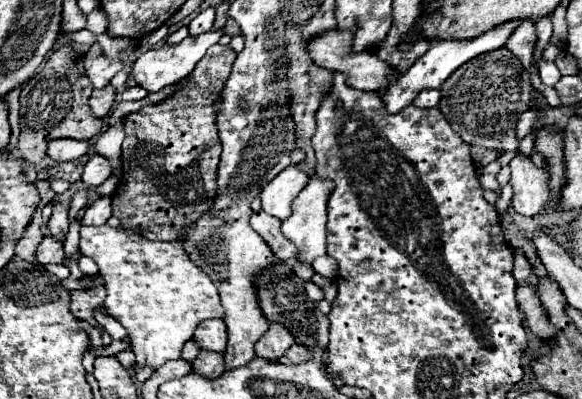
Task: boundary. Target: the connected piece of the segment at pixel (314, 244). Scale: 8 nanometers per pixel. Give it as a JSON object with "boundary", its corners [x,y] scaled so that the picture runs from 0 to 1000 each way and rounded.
{"boundary":[[[545,439],[531,444],[531,464],[514,484],[503,509],[503,539],[486,554],[486,589],[507,609],[510,654],[521,664],[538,664],[538,654],[552,639],[562,639],[562,494],[572,479],[565,454],[552,454]]]}

